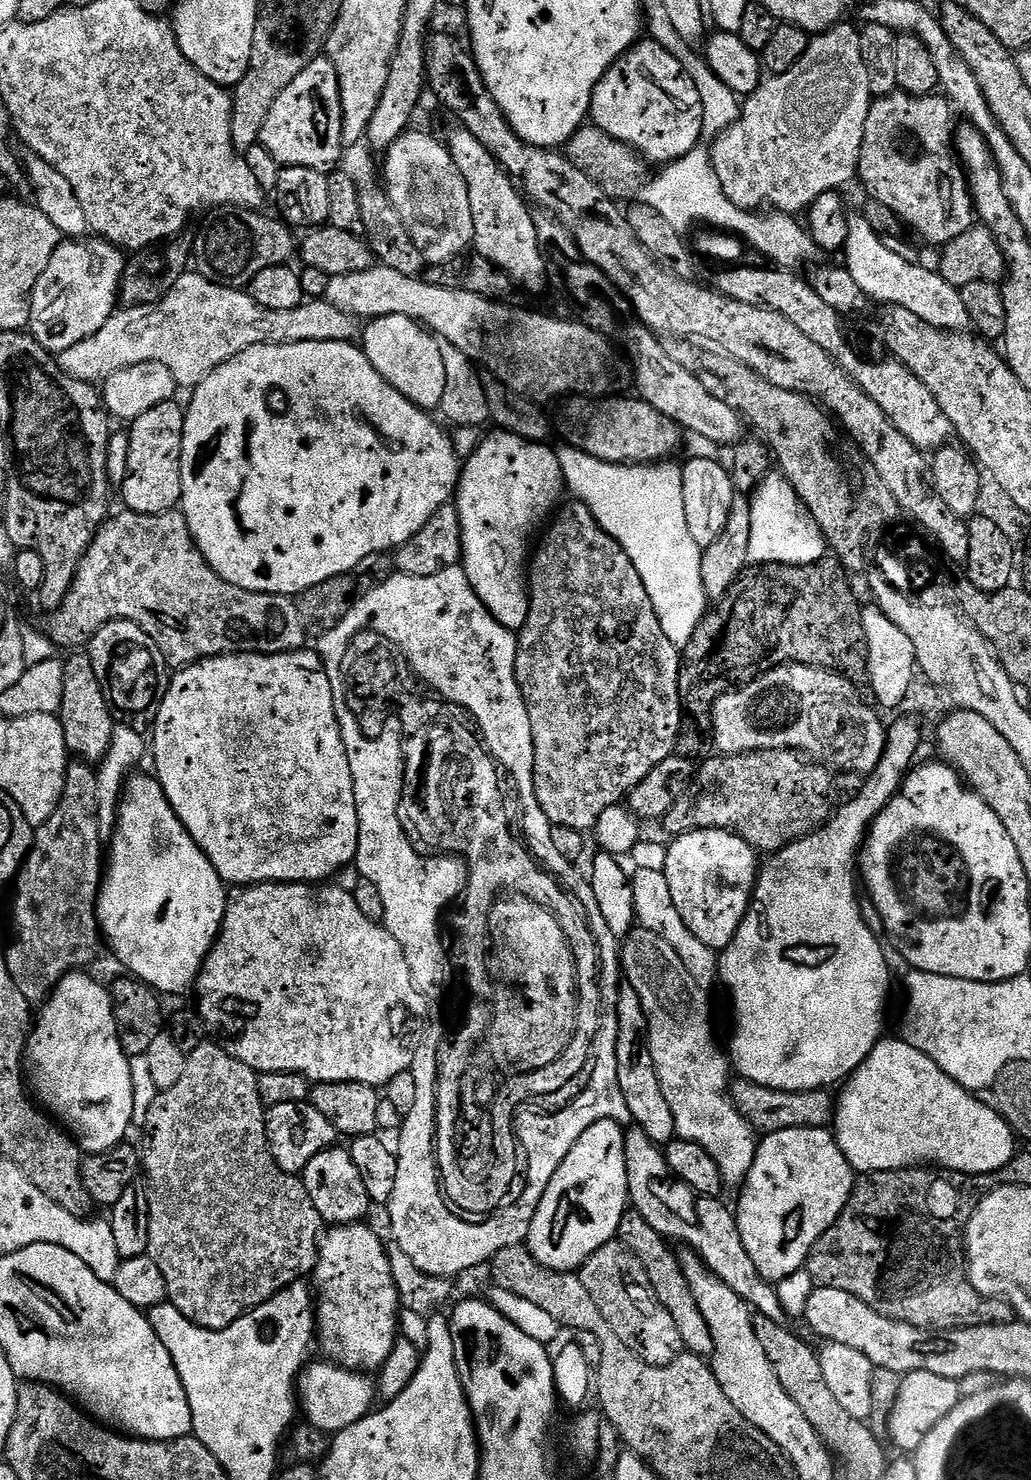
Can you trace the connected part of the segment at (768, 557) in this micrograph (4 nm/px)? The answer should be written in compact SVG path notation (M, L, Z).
M770 474L751 497L750 550L752 564L818 564L825 559L826 537L812 522L796 491L782 474Z

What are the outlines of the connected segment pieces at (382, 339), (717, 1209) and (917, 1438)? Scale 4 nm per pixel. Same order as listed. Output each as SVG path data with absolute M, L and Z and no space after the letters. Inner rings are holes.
M377 316L367 327L362 332L362 347L374 370L419 408L439 409L442 393L446 391L446 366L442 362L442 350L438 350L437 337L424 325L405 316Z
M632 1126L625 1131L624 1154L631 1207L642 1214L658 1234L672 1242L681 1240L679 1243L683 1247L699 1254L711 1272L718 1274L718 1278L722 1278L738 1298L745 1300L749 1308L771 1320L783 1321L786 1313L776 1293L776 1284L762 1278L758 1266L750 1262L750 1254L746 1254L746 1246L742 1246L742 1234L738 1234L733 1209L719 1204L721 1201L714 1196L703 1197L701 1202L686 1182L672 1174L663 1151L642 1129Z
M918 1370L917 1372L909 1372L901 1379L900 1389L898 1390L898 1398L894 1398L894 1406L888 1415L888 1434L887 1439L892 1440L892 1444L904 1454L914 1454L925 1447L928 1442L930 1433L937 1431L941 1427L940 1424L956 1407L960 1404L960 1388L961 1385L950 1378L942 1378L942 1374L930 1374L930 1370Z

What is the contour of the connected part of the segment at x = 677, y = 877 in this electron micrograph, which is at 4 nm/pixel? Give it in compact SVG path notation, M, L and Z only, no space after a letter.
M717 828L684 832L671 843L667 845L663 870L666 882L670 882L670 898L674 898L682 922L690 926L694 938L706 942L706 946L723 950L748 915L758 875L758 853L741 836Z

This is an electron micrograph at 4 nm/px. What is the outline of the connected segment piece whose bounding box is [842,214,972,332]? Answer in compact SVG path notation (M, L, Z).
M849 215L842 264L854 277L854 282L858 282L858 287L865 292L869 301L876 303L877 300L883 306L910 310L910 314L918 314L922 322L935 328L944 328L948 332L964 332L971 325L972 319L970 314L966 314L960 289L944 281L939 271L924 267L911 259L908 261L894 249L887 248L883 242L885 243L881 233L876 232L874 226L870 226L864 215Z

